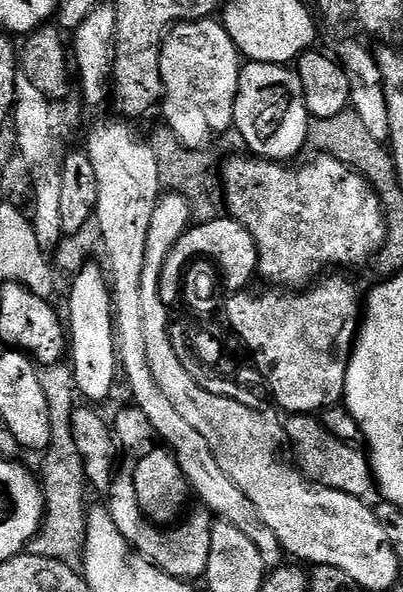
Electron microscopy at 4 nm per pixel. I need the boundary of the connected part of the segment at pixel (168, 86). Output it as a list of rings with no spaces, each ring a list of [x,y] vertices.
[[[208,17],[185,23],[176,23],[175,26],[171,28],[170,33],[167,34],[167,38],[163,41],[163,53],[161,55],[161,77],[163,78],[163,100],[161,103],[161,112],[163,111],[164,117],[167,118],[167,123],[165,123],[166,130],[172,131],[172,133],[175,134],[185,146],[193,148],[194,151],[201,151],[210,148],[210,143],[213,142],[218,135],[225,134],[229,129],[231,131],[235,122],[234,109],[238,97],[240,68],[240,51],[235,47],[233,41],[229,37],[229,33],[226,32],[222,22],[220,22],[218,18]]]

